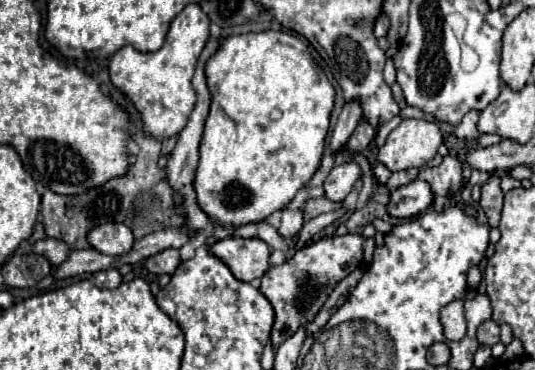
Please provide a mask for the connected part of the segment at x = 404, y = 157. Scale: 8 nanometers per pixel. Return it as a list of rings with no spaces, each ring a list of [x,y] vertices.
[[[409,118],[401,120],[401,124],[391,130],[385,146],[381,146],[377,152],[377,160],[391,172],[421,168],[437,154],[441,144],[443,134],[437,124]]]

